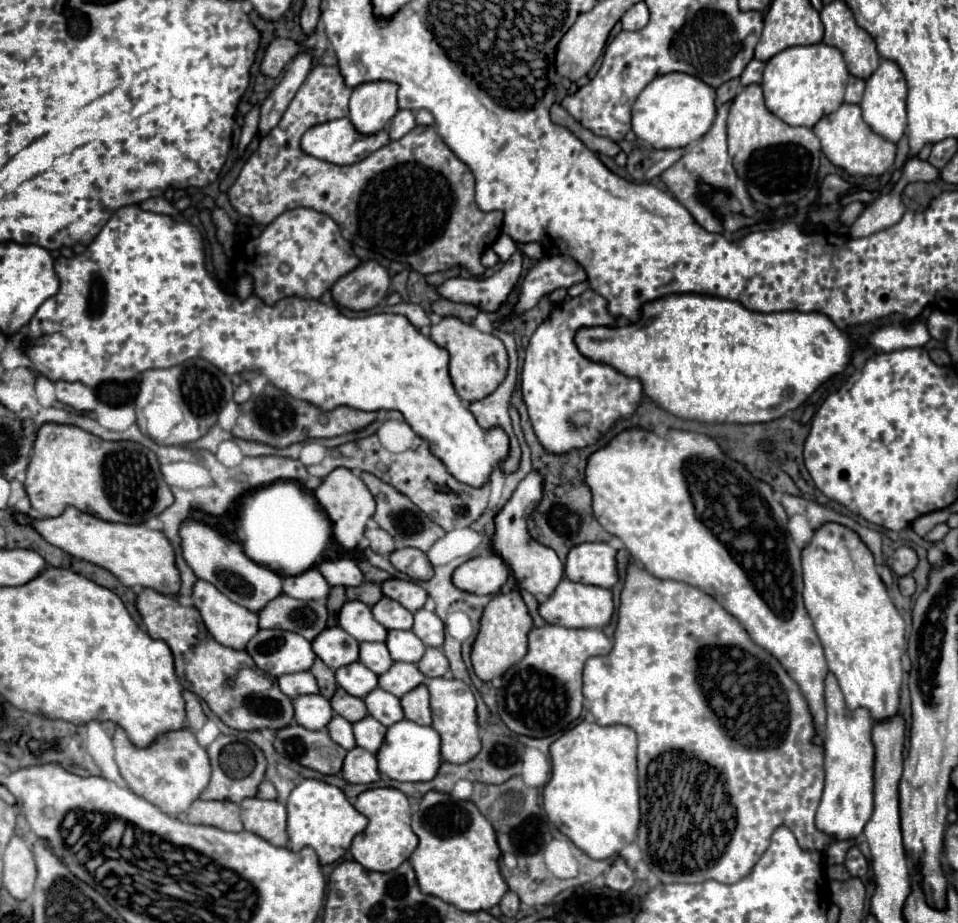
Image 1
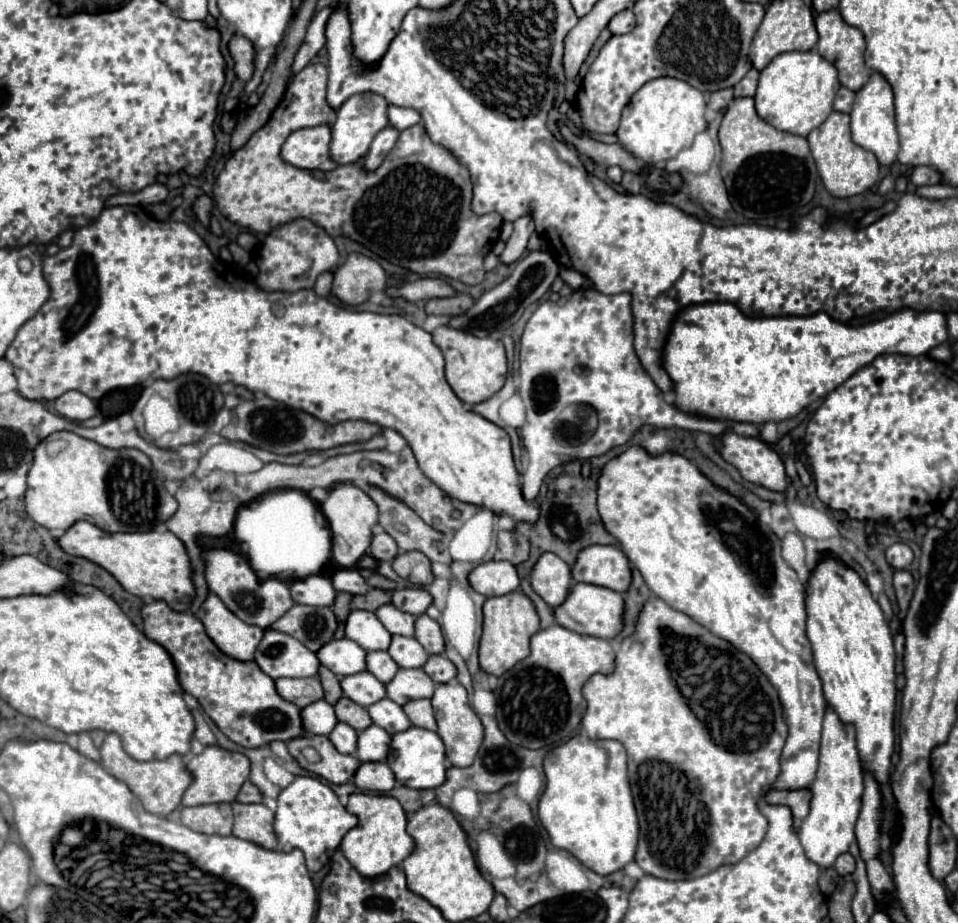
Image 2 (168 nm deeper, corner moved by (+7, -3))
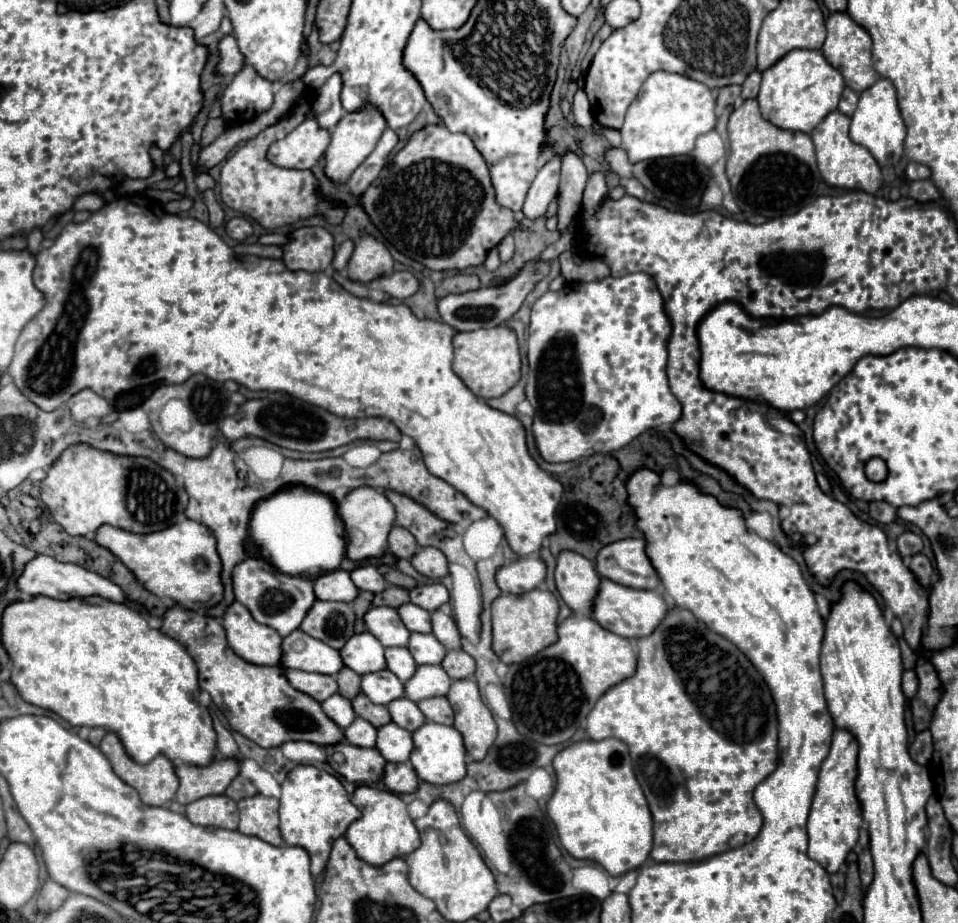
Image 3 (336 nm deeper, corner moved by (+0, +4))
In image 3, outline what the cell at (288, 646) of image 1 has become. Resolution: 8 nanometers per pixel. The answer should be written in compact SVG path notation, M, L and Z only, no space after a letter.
M296 629L282 639L280 667L302 669L302 671L312 671L322 675L336 675L336 671L340 671L344 663L336 649Z

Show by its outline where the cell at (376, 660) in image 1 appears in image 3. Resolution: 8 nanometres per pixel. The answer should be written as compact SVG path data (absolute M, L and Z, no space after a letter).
M388 647L386 649L386 667L404 683L416 671L416 661L412 659L406 647Z

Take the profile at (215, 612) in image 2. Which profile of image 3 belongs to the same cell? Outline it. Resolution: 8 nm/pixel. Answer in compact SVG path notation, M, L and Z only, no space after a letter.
M234 601L222 615L228 645L236 655L256 665L278 665L280 661L280 635L252 619L250 611Z

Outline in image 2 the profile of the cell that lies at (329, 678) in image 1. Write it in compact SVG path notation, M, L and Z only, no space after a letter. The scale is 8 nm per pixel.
M325 666L319 668L319 680L323 684L323 690L325 690L325 700L329 704L335 704L341 696L343 696L343 690L341 690L341 684L339 684L339 678Z

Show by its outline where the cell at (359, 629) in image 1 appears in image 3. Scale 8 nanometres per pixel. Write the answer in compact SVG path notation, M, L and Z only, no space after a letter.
M370 607L364 615L364 623L384 647L404 647L408 643L410 631L392 607Z

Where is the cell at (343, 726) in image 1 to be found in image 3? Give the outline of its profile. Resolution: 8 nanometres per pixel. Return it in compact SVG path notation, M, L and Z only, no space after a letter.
M356 717L346 729L344 729L344 739L352 745L358 747L374 747L376 743L376 727L372 727L366 719Z

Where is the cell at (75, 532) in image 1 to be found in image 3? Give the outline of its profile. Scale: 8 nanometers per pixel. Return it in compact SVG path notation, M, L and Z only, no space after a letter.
M182 521L168 529L154 531L148 535L130 533L112 525L102 525L96 531L94 541L114 553L146 587L158 597L170 597L186 609L212 607L222 599L220 583L220 559L216 553L216 541L208 527L196 521Z

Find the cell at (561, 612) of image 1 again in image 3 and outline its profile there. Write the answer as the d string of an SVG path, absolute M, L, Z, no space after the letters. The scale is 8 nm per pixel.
M600 579L600 591L592 603L592 615L590 617L594 621L598 621L604 629L608 629L620 637L638 639L638 637L650 635L658 627L658 623L666 615L666 611L668 611L668 605L654 591L632 589L632 587L618 585L610 579Z

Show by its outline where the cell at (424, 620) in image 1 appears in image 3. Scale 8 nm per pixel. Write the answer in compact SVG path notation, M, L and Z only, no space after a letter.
M442 611L432 613L432 635L446 647L446 649L460 649L460 633L450 615Z

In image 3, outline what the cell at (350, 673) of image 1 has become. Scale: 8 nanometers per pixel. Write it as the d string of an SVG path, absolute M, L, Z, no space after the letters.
M382 669L362 677L362 693L376 705L388 705L404 695L404 685L392 671Z

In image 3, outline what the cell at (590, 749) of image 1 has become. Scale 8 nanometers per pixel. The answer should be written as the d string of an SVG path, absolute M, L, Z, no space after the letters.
M608 737L602 741L578 741L564 747L554 757L556 789L548 801L546 813L554 821L562 847L576 859L590 859L600 863L610 875L622 875L642 865L652 849L652 817L646 797L632 773L632 759L624 741Z

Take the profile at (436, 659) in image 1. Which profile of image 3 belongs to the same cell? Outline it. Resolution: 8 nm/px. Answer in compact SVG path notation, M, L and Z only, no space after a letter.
M462 649L446 651L446 657L444 657L444 661L442 661L440 665L442 665L442 669L444 669L452 679L472 677L472 675L474 675L474 669L476 669L474 659L472 659L468 653L464 653Z

